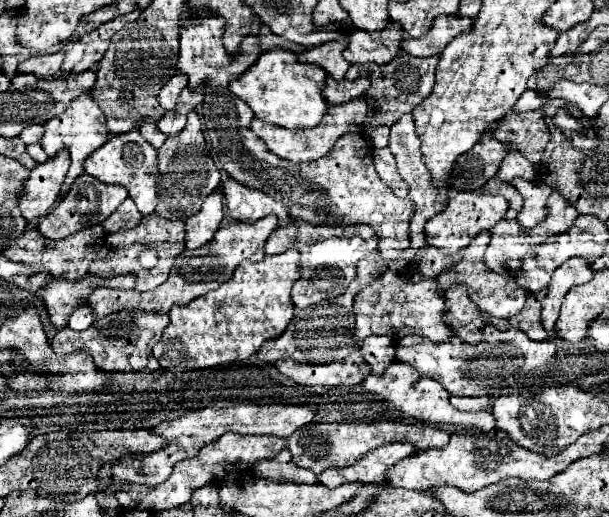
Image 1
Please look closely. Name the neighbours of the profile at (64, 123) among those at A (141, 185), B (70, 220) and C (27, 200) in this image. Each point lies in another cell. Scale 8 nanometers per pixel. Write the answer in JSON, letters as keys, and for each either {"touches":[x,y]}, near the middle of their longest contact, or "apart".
{"A":{"touches":[92,152]},"B":{"touches":[70,186]},"C":{"touches":[68,169]}}

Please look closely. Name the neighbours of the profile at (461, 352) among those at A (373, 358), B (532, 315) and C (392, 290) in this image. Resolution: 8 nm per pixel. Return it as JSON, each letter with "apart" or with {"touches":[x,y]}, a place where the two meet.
{"A":{"touches":[394,349]},"B":{"touches":[522,332]},"C":{"touches":[426,337]}}

